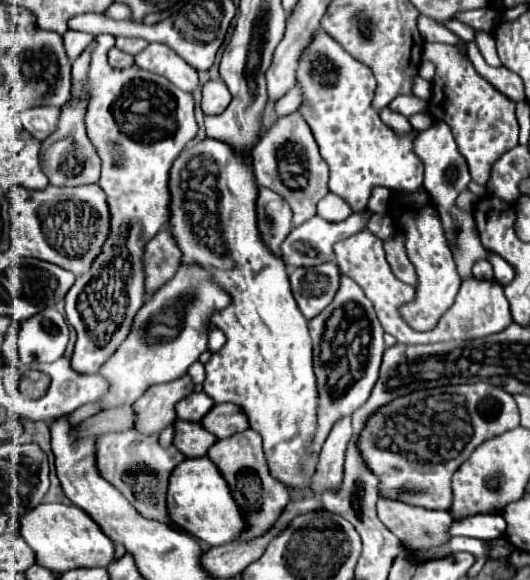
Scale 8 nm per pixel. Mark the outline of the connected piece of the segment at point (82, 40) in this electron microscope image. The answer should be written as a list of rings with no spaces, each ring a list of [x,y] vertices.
[[[67,30],[63,34],[63,44],[65,44],[65,52],[69,56],[69,60],[73,62],[93,40],[93,34],[87,32],[75,32],[75,30]]]

